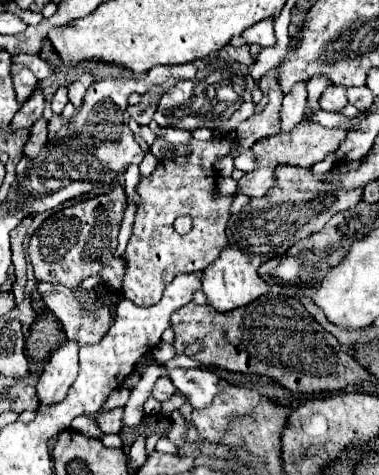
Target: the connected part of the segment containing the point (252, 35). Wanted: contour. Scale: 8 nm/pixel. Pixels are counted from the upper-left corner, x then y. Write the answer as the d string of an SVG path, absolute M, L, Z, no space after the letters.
M272 18L260 20L260 24L254 24L254 26L246 28L246 30L242 32L242 36L246 38L248 46L250 46L250 44L274 46L274 44L276 44L276 36L274 36L274 20L272 20Z

